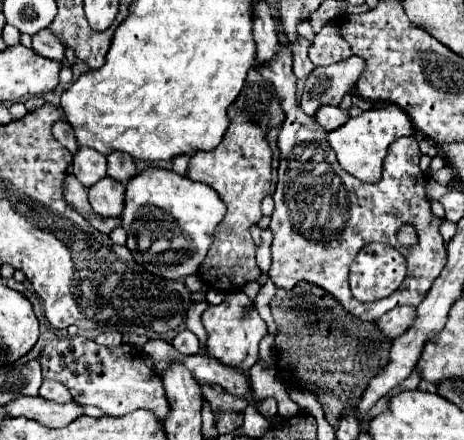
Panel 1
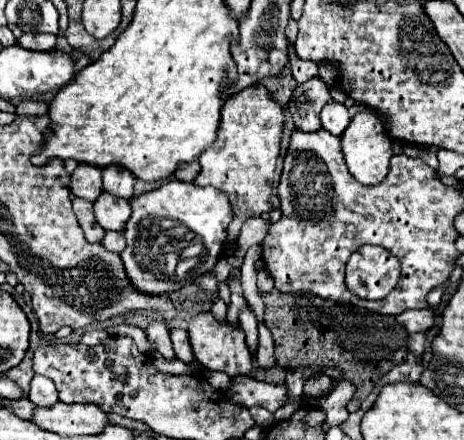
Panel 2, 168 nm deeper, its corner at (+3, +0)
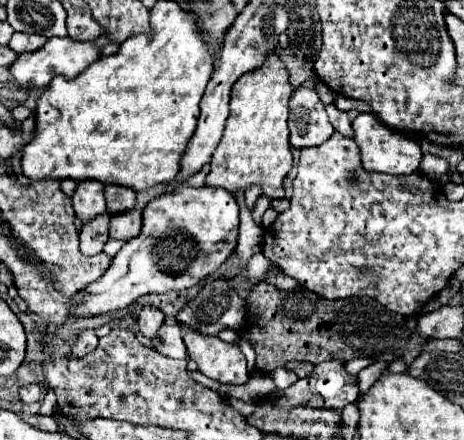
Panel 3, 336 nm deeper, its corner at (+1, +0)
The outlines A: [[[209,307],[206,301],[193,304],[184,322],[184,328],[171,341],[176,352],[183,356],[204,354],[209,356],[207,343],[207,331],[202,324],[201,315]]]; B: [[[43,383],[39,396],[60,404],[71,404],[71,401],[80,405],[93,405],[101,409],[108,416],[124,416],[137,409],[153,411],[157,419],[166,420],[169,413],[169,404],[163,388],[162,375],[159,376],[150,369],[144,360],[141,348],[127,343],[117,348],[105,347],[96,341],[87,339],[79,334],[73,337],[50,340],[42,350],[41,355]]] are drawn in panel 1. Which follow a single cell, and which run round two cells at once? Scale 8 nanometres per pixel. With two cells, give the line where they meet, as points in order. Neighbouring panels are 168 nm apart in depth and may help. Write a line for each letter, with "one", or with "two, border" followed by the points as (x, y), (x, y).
A: two, border (184, 327), (186, 326), (198, 338), (199, 353)
B: two, border (43, 380), (49, 379), (61, 382), (74, 400)

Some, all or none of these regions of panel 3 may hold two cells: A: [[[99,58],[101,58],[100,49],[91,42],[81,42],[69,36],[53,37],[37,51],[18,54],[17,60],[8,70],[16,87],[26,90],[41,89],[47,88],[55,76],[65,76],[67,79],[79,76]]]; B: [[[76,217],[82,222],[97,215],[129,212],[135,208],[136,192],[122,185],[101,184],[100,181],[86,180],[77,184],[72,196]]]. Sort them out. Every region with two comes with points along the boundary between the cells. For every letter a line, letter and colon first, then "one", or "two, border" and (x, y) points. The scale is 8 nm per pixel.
A: one
B: two, border (105, 184), (103, 195), (106, 213)

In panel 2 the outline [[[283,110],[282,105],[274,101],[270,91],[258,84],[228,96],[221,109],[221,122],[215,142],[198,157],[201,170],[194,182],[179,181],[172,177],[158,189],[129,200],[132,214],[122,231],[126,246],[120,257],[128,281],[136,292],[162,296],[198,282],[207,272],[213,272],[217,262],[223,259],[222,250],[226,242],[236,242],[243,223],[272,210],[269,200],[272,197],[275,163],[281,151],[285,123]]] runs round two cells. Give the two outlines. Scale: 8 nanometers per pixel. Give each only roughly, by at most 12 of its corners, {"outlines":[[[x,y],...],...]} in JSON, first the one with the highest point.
{"outlines":[[[265,86],[228,96],[196,185],[233,208],[228,242],[272,210],[284,108]],[[172,177],[132,197],[120,257],[136,292],[175,292],[223,259],[220,189]]]}

